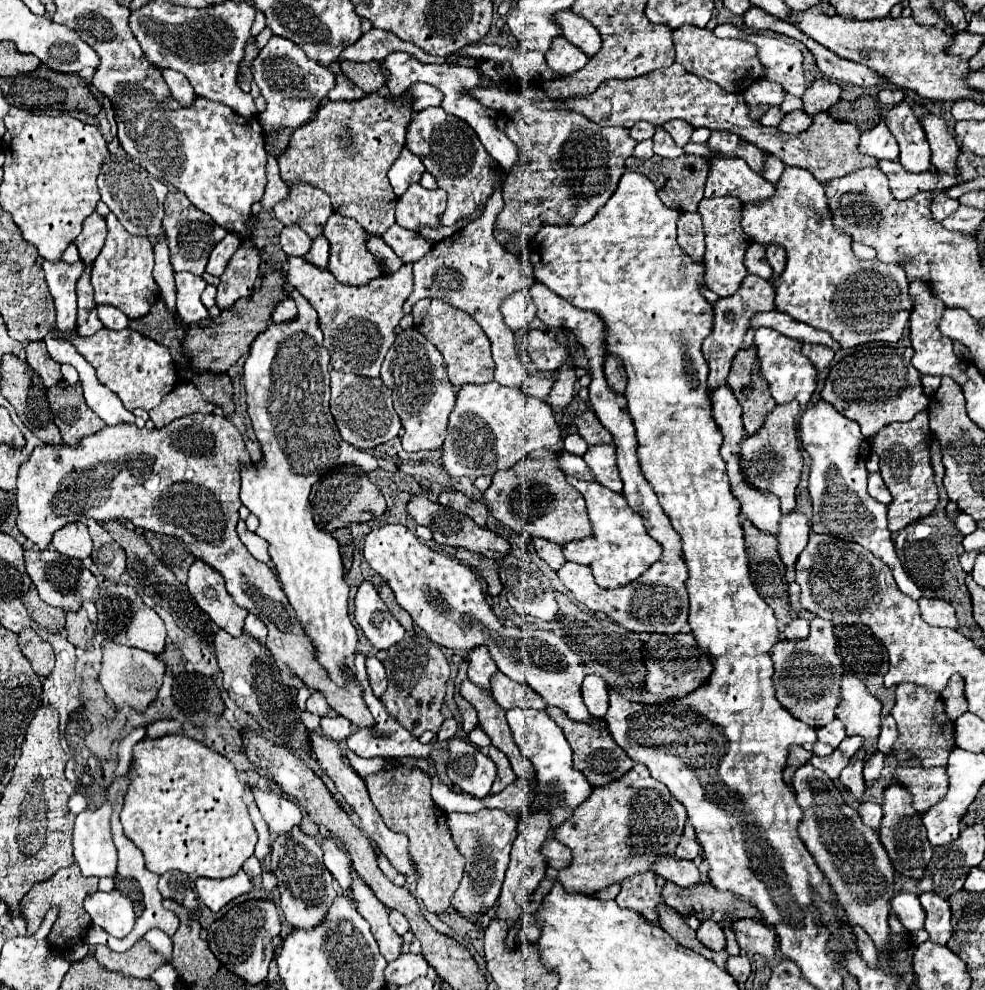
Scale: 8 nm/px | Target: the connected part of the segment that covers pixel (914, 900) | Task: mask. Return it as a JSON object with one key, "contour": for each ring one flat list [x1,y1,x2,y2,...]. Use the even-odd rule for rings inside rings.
{"contour":[[899,893,893,897,893,903,891,903,893,911,897,913,899,921,903,923,903,927,907,931,915,931,915,929,921,929,923,927,923,921,925,921,925,911,919,903,919,897,915,893]]}

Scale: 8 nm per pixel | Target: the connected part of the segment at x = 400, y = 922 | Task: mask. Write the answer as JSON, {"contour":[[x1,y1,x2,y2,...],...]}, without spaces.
{"contour":[[391,911,391,913,389,913,389,923,391,923,391,927,393,927,399,935,405,935,405,933,409,931,409,923,407,923,407,919,405,919,399,911]]}

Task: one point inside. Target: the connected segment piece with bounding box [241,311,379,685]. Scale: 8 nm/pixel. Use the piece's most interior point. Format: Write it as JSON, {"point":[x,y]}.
{"point":[286,377]}

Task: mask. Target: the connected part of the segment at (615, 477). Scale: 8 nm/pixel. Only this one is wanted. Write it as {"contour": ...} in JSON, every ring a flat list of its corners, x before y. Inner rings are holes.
{"contour":[[613,445,589,447,589,451,585,453,583,459,589,465,597,483,601,483,603,487,607,487,615,493,623,491,623,483,621,483,619,469,615,463,615,447]]}

